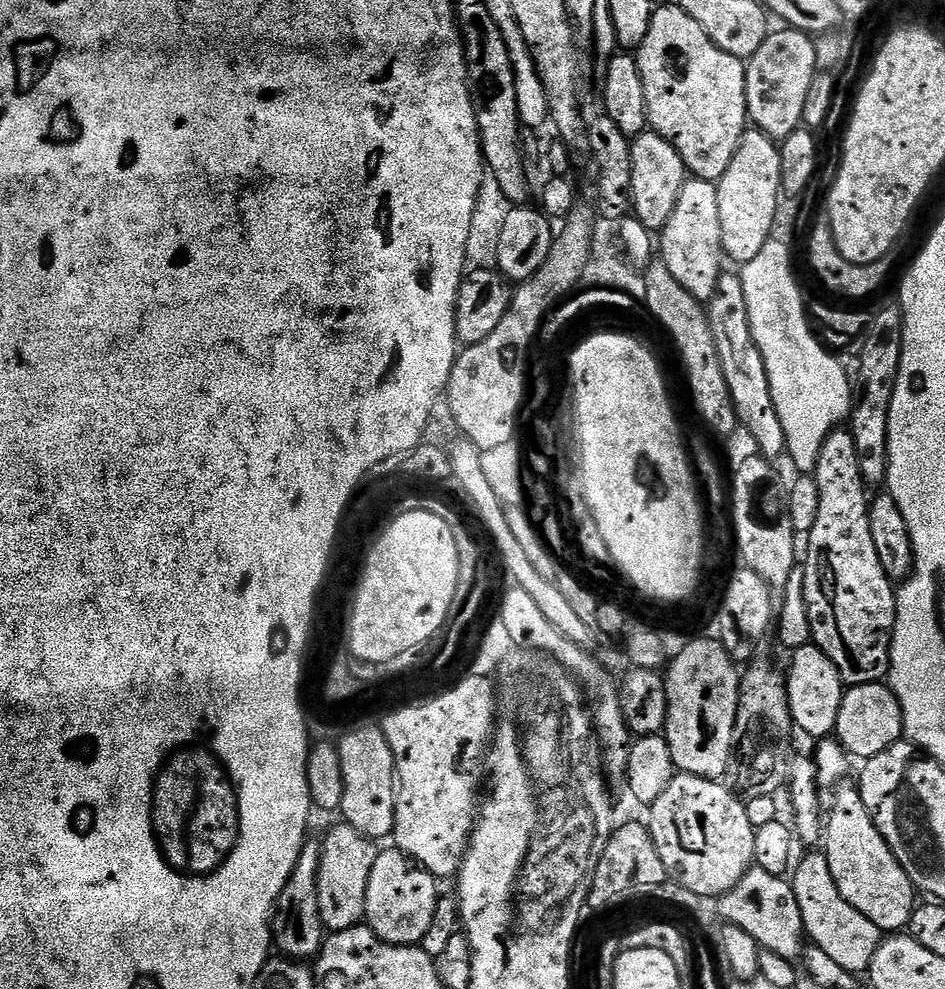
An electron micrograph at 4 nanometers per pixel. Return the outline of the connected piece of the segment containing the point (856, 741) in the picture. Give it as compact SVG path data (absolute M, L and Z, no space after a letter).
M887 683L854 684L847 689L840 707L835 735L851 757L861 756L867 762L901 743L905 735L905 712L900 697Z

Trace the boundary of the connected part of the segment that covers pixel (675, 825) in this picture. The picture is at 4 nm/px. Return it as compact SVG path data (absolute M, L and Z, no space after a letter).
M677 774L670 786L666 786L662 798L650 805L652 841L669 873L674 874L675 879L676 876L680 879L679 887L688 888L694 894L717 898L724 898L727 892L735 893L745 883L757 859L758 829L750 822L745 801L740 801L730 789L723 788L722 785L723 783L701 776Z

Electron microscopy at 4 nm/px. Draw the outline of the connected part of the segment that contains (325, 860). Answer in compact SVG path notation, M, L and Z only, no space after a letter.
M337 822L325 836L320 846L320 869L318 870L318 906L320 917L329 933L351 932L365 919L366 890L370 886L370 870L374 870L374 862L378 848L354 826Z

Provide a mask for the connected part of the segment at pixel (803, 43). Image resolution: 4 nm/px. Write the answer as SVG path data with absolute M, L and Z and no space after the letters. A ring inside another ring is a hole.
M780 26L780 29L769 31L766 42L756 48L756 53L747 57L748 70L748 107L761 129L776 138L786 138L794 129L805 123L804 111L806 100L810 95L810 86L818 71L816 61L816 43L809 33L801 28Z

